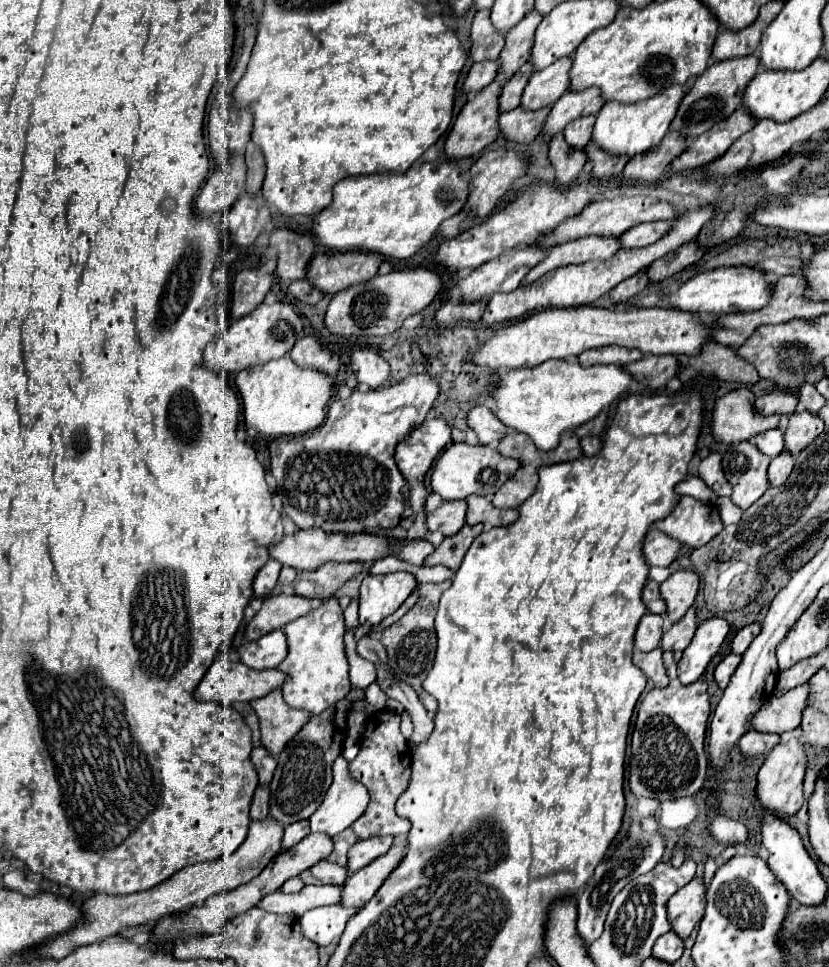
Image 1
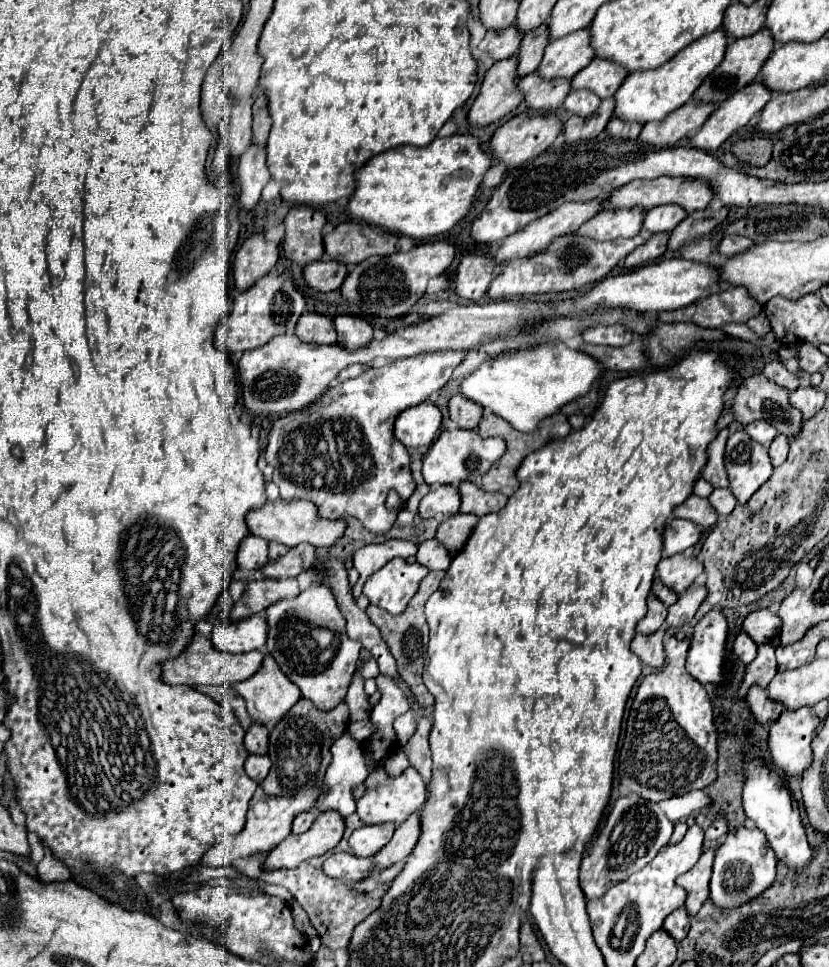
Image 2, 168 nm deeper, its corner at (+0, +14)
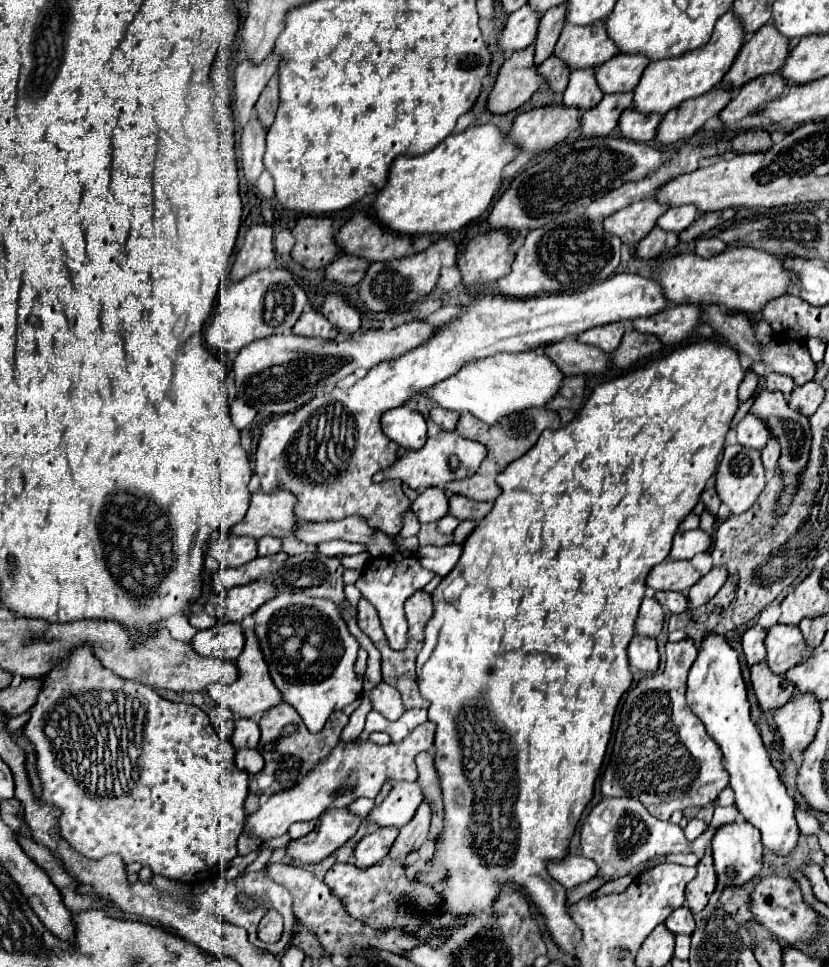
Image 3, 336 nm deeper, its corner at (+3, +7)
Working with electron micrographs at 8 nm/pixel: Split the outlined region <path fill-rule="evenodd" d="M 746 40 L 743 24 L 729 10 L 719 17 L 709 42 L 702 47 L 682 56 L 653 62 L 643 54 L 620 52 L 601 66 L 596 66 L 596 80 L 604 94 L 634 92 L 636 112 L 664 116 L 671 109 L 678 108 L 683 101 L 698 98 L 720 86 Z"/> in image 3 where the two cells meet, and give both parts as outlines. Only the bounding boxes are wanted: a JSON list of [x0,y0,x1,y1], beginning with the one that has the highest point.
[[634,10,747,116],[596,54,651,94]]

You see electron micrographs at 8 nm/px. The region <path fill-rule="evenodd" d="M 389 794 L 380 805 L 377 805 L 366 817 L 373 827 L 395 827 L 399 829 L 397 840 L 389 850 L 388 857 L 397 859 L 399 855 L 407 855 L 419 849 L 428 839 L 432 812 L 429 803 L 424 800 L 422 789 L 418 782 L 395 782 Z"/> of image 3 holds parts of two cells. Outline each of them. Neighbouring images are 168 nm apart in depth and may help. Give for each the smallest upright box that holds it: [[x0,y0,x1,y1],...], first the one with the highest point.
[[366,782,424,829],[388,800,432,859]]

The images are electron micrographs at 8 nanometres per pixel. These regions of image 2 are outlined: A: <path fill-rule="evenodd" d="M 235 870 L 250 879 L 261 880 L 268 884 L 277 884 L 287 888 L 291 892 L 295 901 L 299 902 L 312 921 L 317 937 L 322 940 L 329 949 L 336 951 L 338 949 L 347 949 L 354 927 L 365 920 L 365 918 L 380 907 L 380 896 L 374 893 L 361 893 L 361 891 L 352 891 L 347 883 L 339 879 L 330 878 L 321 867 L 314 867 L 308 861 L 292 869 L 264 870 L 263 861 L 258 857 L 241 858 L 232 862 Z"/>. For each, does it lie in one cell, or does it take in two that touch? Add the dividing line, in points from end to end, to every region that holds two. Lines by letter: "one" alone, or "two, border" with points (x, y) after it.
A: one

